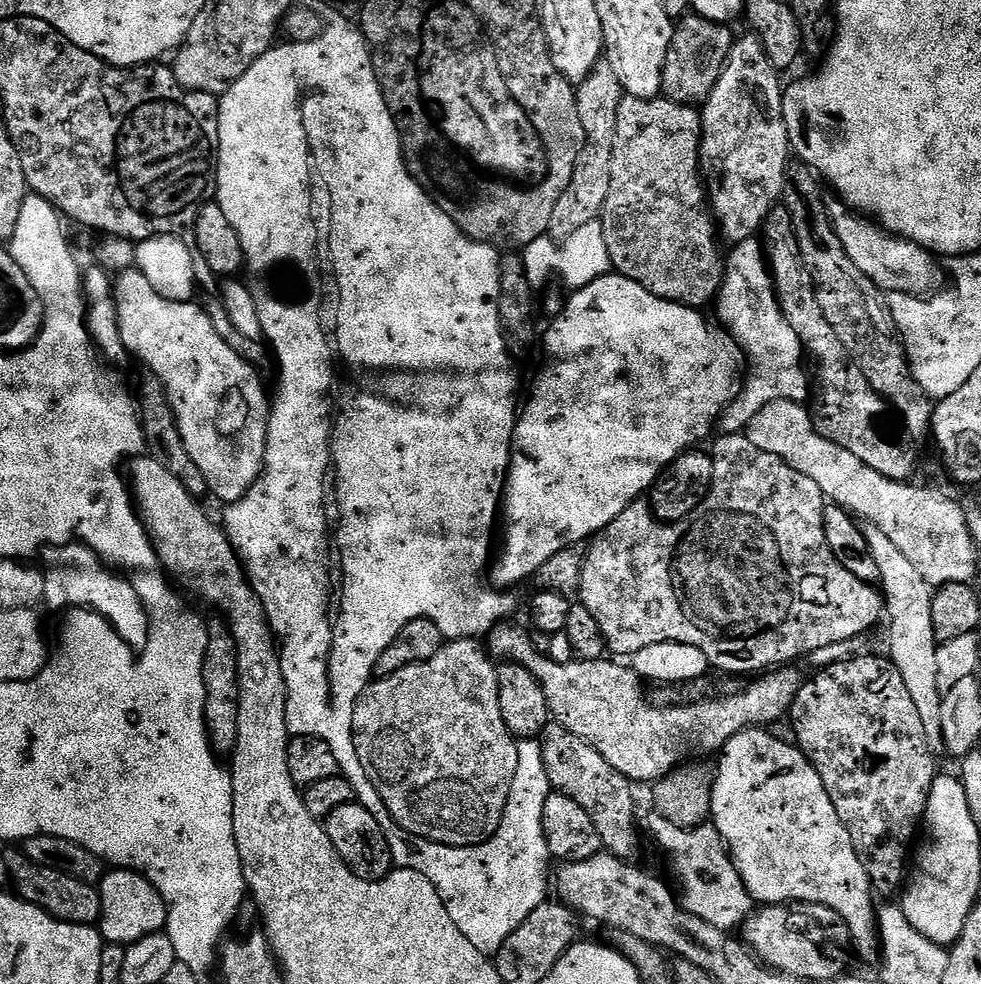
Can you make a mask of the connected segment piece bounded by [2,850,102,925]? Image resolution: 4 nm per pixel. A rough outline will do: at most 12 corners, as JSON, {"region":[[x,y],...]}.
{"region":[[3,853],[21,900],[71,924],[95,925],[93,885]]}

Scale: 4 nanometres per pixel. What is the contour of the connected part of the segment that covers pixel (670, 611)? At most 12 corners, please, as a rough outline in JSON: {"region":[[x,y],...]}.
{"region":[[746,434],[686,518],[587,545],[608,652],[760,674],[886,600],[830,550],[814,478]]}

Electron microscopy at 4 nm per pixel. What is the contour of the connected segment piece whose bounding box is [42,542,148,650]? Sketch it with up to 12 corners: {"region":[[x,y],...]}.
{"region":[[93,548],[43,549],[45,605],[88,608],[134,650],[148,611]]}

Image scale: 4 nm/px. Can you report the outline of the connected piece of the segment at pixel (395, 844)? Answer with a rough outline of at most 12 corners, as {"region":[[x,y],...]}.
{"region":[[536,738],[519,741],[500,829],[455,848],[413,842],[386,802],[367,807],[393,861],[434,882],[454,926],[495,954],[545,903]]}

